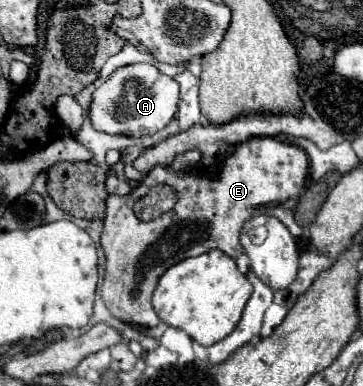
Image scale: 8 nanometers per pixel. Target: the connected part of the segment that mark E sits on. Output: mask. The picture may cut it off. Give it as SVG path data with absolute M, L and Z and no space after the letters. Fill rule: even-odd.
M259 138L243 142L225 160L217 180L201 176L195 162L201 160L197 150L177 156L169 166L153 168L147 178L127 196L109 196L103 218L101 246L107 258L105 282L101 296L105 306L121 322L139 326L157 326L159 316L151 306L151 294L159 276L173 264L209 252L213 248L223 250L231 258L243 254L239 244L239 232L251 218L257 206L281 204L293 208L309 176L309 158L303 148L281 142L279 138ZM155 184L169 184L177 192L177 204L151 222L143 222L135 216L133 204L143 198Z

